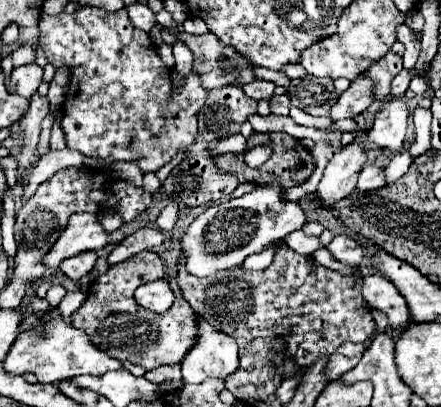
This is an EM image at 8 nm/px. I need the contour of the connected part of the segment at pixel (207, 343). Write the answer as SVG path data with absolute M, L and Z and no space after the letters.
M201 315L195 317L195 345L181 361L183 383L201 383L209 377L225 379L239 367L237 343L223 331L217 331Z

